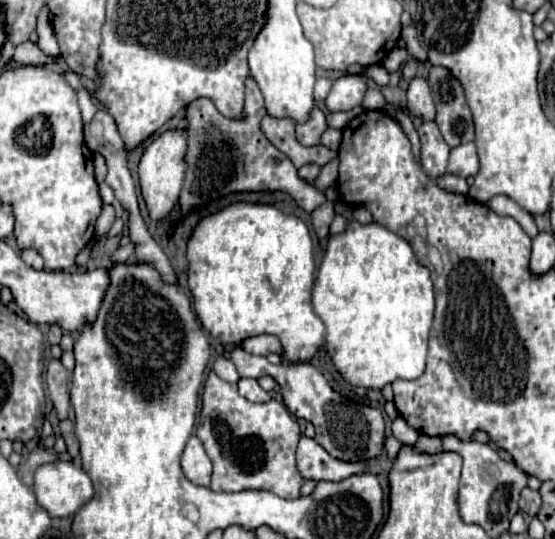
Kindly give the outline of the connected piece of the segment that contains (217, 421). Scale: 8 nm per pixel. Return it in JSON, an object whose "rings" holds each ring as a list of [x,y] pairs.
{"rings":[[[209,372],[203,390],[203,408],[197,436],[213,462],[211,488],[215,492],[237,492],[245,488],[269,490],[285,500],[299,496],[303,478],[295,466],[295,450],[301,428],[283,402],[249,402],[237,392],[237,384]]]}

